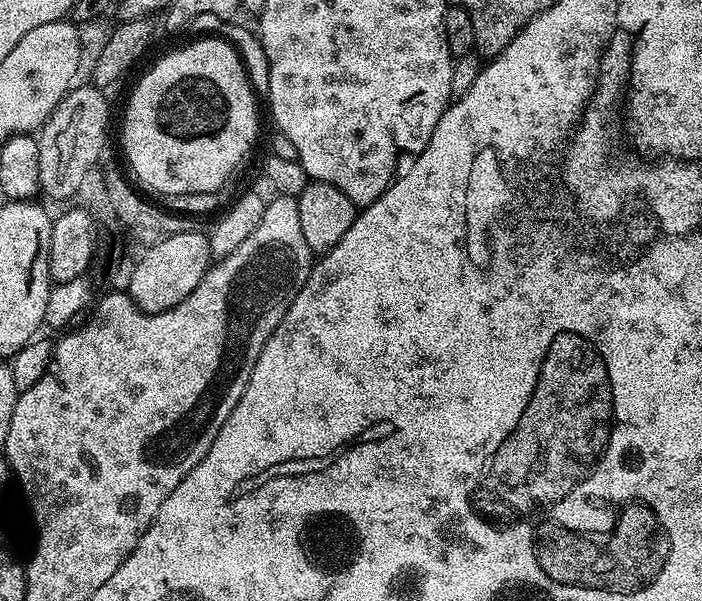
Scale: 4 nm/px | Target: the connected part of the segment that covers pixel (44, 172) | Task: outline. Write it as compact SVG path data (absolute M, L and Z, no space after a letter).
M95 86L73 87L60 99L60 105L39 129L40 153L38 178L40 192L52 200L68 200L84 184L92 167L104 152L104 139L108 136L108 100L105 93Z

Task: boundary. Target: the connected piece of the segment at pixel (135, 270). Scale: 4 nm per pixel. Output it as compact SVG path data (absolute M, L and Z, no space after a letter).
M199 230L186 234L170 234L162 242L147 245L143 249L140 261L132 264L132 277L128 279L126 291L137 308L148 314L158 314L170 310L182 303L198 286L198 282L208 272L213 261L212 242Z

